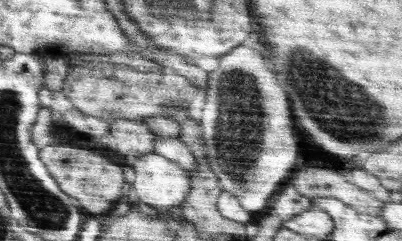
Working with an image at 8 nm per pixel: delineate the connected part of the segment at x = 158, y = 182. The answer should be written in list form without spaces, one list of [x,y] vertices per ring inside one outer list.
[[[157,153],[130,159],[135,171],[133,188],[141,202],[157,209],[173,209],[187,201],[191,175],[176,162]]]

